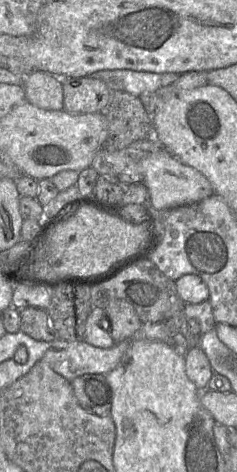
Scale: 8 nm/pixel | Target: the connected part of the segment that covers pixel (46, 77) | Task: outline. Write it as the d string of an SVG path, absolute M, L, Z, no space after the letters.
M30 72L23 83L25 102L45 110L63 109L62 84L49 73Z

